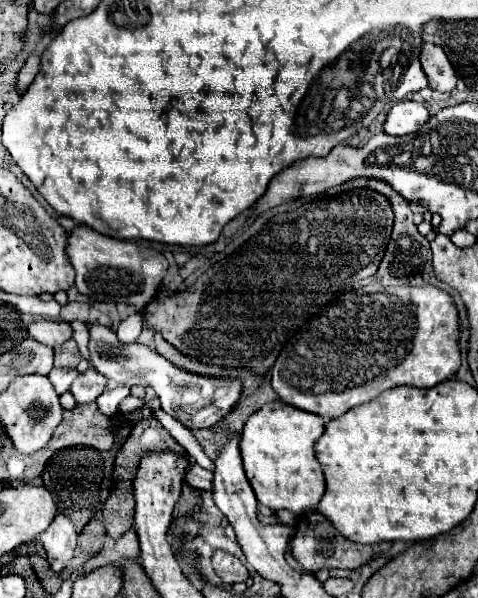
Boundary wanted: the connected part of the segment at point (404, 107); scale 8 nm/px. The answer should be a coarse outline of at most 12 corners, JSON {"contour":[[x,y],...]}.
{"contour":[[396,102],[386,116],[390,136],[414,134],[430,118],[424,104]]}

